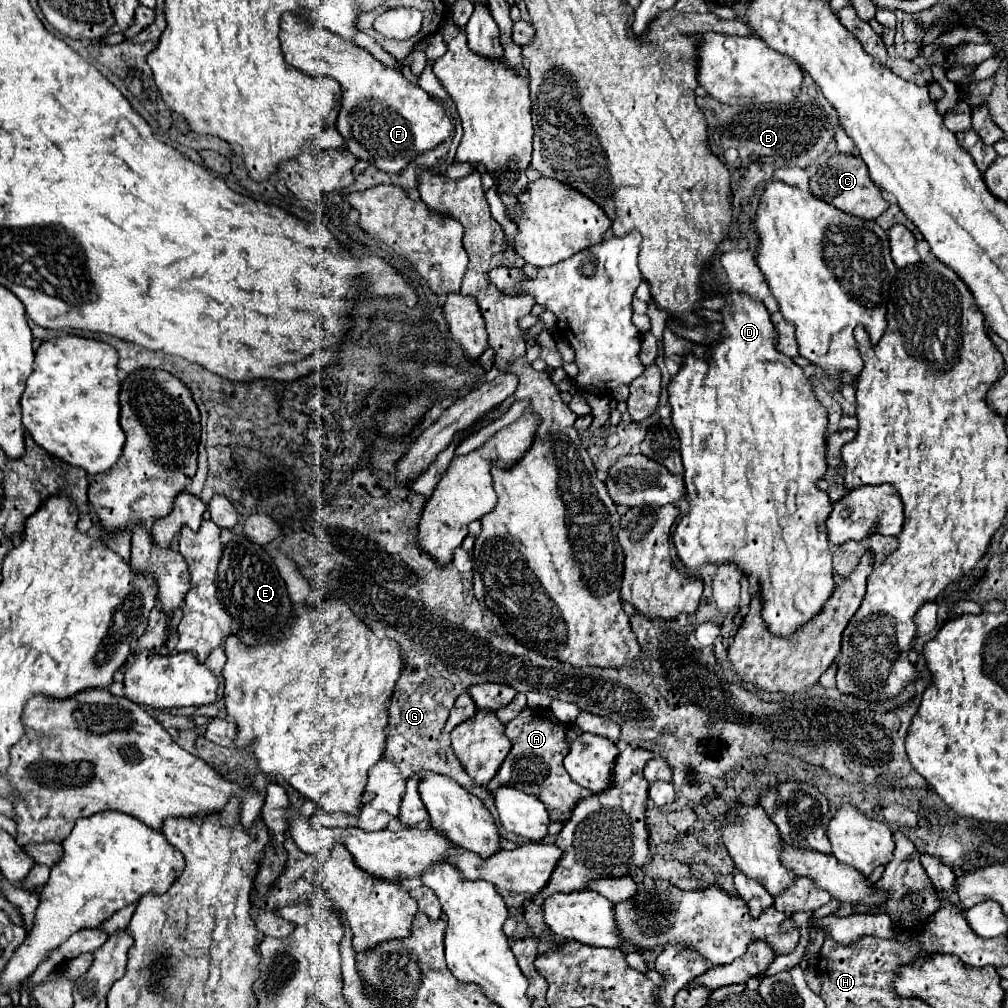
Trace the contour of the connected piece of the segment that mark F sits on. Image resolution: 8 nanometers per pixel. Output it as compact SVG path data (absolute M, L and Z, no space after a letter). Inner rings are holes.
M284 14L282 18L280 42L290 66L310 76L334 78L340 84L342 110L338 114L336 128L356 160L368 164L374 162L378 170L400 174L416 158L416 154L424 154L452 136L452 120L428 92L410 84L400 70L380 64L370 52L354 42L348 42L326 28L310 26L292 14Z

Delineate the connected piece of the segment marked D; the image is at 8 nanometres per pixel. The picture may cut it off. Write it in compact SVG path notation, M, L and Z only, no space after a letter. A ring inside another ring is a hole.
M734 290L724 292L722 296L728 302L728 306L722 310L724 326L726 326L724 340L718 345L716 343L708 345L710 351L706 360L698 360L692 354L688 354L680 372L672 378L672 382L668 386L668 394L670 394L668 402L672 406L672 424L680 436L680 450L682 450L682 462L684 462L684 484L686 484L686 498L688 498L688 514L682 516L682 520L678 522L678 526L674 530L674 546L676 546L680 562L686 568L700 568L706 564L714 564L714 566L732 564L744 576L758 582L760 600L762 600L762 620L766 622L768 630L774 636L784 638L784 636L792 636L792 632L796 632L806 622L810 622L816 614L820 614L836 586L834 570L832 570L832 550L830 550L828 532L826 532L826 524L824 524L832 510L832 502L830 502L828 494L816 486L816 480L826 472L824 430L828 424L828 414L816 400L816 396L812 392L812 384L808 378L804 378L802 368L798 368L788 356L784 356L782 352L776 350L776 346L774 346L776 330L774 330L774 324L770 322L770 314L764 308L764 304L748 298L746 294L734 292ZM790 484L796 484L796 512L792 516L786 514L786 496L788 496Z

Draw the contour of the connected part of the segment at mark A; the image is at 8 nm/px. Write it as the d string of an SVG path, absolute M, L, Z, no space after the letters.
M524 708L514 720L506 724L506 736L512 742L512 750L502 762L498 774L488 782L488 792L494 792L500 786L514 786L514 788L528 788L530 794L538 796L542 804L548 808L550 818L564 822L568 820L574 804L580 798L590 796L586 788L580 788L578 784L572 782L570 774L564 770L562 760L568 754L568 744L566 744L566 724L560 724L556 716L552 716L550 708Z

